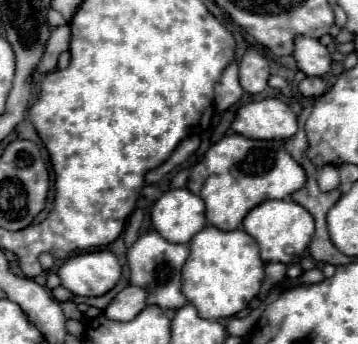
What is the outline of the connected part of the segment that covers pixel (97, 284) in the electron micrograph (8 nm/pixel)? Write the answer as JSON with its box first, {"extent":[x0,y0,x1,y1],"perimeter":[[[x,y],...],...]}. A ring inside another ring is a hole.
{"extent":[58,250,122,296],"perimeter":[[[98,250],[66,260],[60,266],[58,276],[62,286],[74,296],[102,296],[116,286],[122,268],[110,250]]]}

